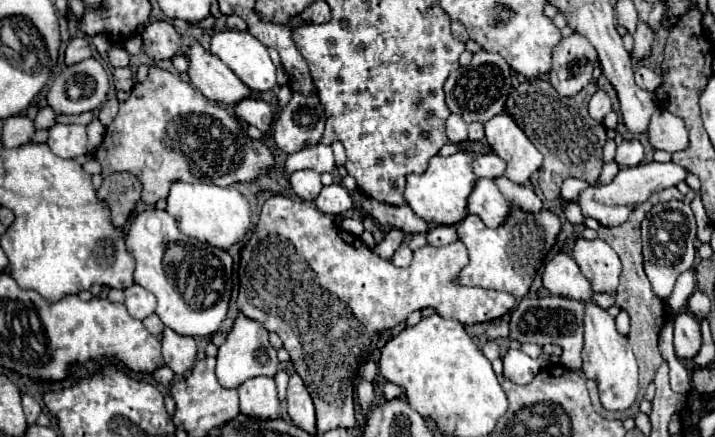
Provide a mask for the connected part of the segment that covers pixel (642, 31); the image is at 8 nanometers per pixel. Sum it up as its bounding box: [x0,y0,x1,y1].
[632,23,654,61]

